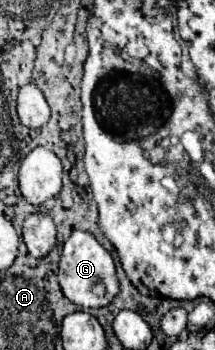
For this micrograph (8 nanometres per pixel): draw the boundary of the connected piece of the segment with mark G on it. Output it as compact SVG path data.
M72 230L64 242L64 250L58 262L58 280L64 296L80 308L108 306L118 294L118 278L110 252L104 250L90 232L84 230Z

